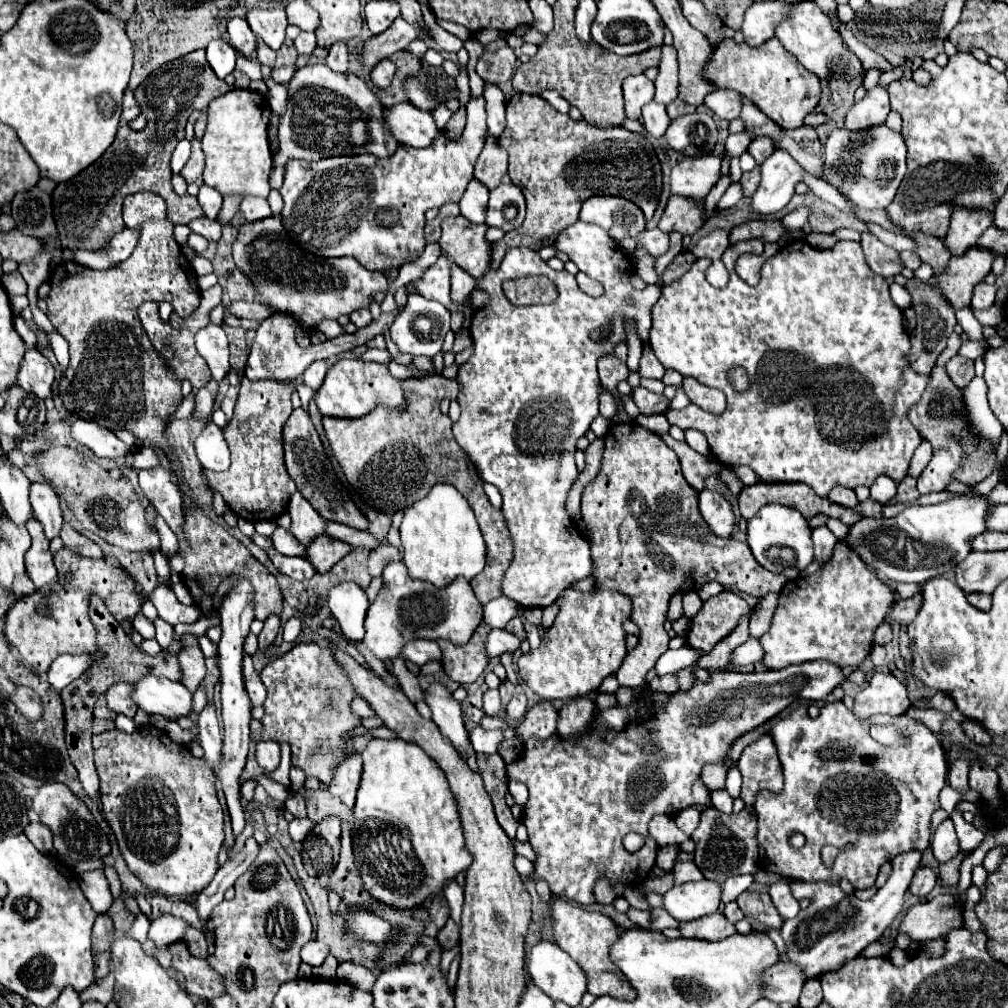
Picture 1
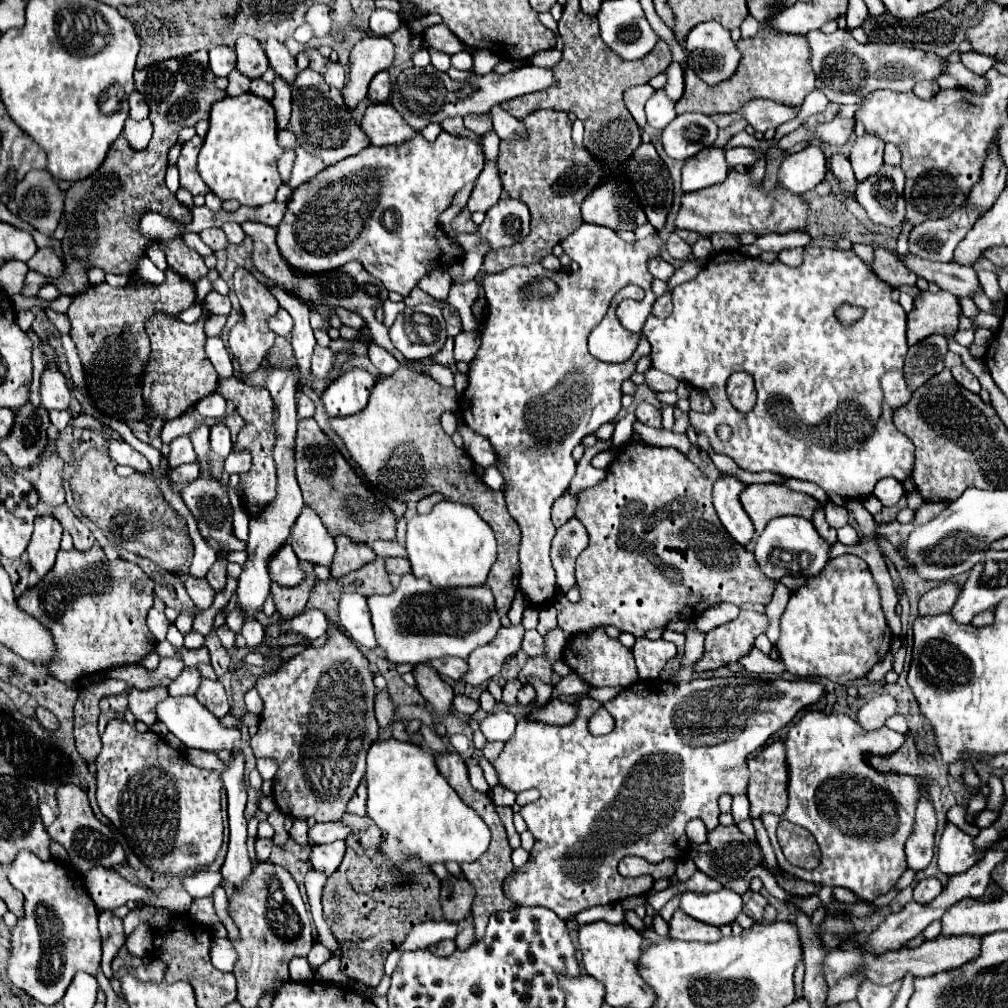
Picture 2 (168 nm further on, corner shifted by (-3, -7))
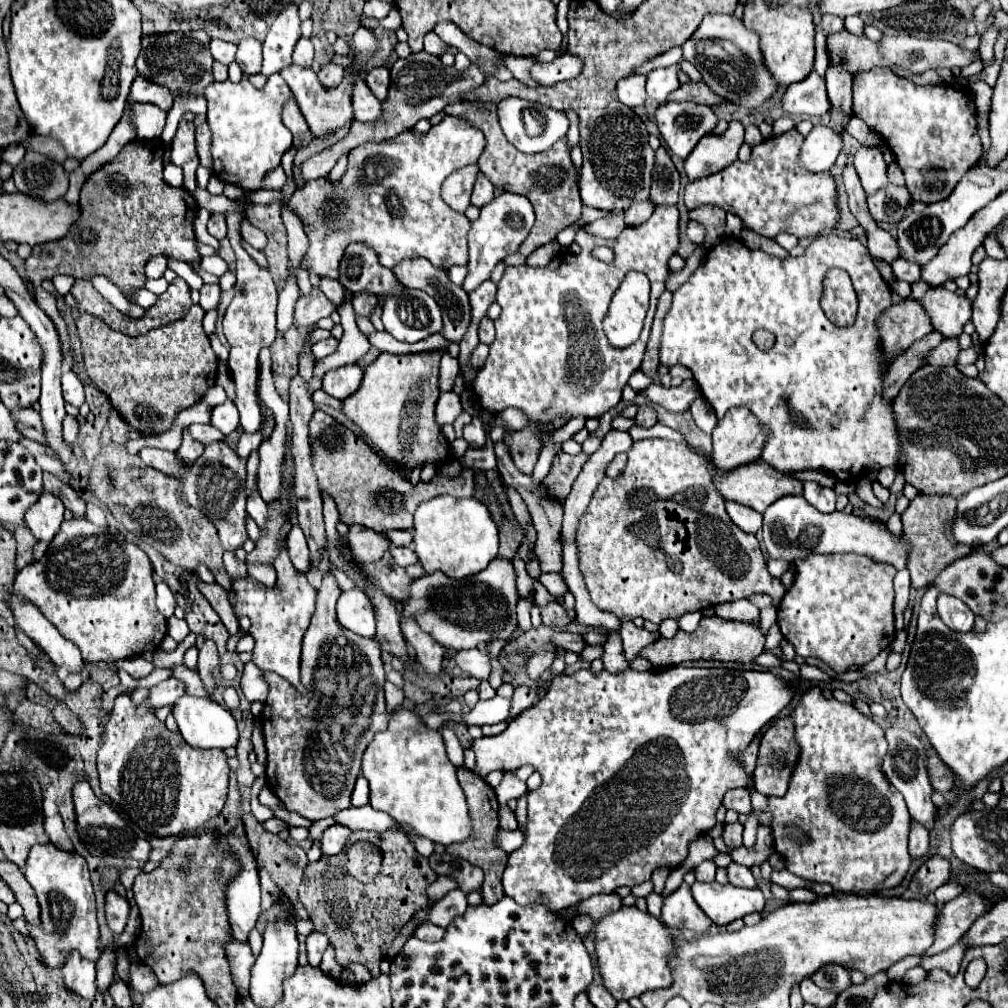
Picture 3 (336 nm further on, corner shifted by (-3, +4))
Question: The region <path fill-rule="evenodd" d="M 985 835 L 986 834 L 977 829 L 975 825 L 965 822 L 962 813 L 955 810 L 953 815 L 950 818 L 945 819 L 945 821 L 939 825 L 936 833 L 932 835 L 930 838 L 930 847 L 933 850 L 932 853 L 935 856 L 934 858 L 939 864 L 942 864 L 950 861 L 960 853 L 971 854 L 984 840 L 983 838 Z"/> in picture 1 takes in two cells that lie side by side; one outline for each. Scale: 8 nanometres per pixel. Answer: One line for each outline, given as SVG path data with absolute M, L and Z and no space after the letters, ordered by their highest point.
M958 810L954 811L950 819L953 821L956 829L956 835L959 842L959 852L971 854L978 848L986 834L977 829L975 825L965 822L962 813Z
M950 818L945 819L936 833L930 838L930 847L934 858L939 864L945 863L960 854L959 842L954 823Z

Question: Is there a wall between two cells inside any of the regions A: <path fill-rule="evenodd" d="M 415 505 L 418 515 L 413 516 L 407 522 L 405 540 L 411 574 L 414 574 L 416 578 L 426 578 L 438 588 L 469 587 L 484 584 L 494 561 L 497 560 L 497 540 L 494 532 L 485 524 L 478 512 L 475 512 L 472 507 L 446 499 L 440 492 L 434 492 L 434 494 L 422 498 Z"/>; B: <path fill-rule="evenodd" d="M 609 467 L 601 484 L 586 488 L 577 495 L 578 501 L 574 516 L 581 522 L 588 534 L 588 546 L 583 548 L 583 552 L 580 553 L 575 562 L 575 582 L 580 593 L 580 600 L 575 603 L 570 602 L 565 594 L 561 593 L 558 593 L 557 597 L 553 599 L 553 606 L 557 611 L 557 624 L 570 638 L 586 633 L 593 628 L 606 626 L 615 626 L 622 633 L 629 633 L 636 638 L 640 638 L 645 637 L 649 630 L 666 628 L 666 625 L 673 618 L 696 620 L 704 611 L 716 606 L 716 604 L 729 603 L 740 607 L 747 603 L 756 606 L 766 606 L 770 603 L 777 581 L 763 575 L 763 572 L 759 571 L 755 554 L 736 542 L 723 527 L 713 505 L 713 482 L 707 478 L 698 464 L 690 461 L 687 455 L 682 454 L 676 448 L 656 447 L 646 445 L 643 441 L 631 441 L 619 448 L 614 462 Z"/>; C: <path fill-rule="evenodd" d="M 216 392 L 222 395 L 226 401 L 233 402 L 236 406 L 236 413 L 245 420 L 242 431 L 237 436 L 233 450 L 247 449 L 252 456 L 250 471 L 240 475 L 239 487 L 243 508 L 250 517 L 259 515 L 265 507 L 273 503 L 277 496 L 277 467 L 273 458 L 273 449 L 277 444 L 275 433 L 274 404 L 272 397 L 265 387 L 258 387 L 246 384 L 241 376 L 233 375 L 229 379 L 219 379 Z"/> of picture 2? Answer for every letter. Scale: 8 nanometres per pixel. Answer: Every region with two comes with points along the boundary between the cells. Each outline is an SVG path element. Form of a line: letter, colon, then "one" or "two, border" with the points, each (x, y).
A: two, border (445, 499), (438, 501), (426, 513), (418, 514)
B: one
C: one

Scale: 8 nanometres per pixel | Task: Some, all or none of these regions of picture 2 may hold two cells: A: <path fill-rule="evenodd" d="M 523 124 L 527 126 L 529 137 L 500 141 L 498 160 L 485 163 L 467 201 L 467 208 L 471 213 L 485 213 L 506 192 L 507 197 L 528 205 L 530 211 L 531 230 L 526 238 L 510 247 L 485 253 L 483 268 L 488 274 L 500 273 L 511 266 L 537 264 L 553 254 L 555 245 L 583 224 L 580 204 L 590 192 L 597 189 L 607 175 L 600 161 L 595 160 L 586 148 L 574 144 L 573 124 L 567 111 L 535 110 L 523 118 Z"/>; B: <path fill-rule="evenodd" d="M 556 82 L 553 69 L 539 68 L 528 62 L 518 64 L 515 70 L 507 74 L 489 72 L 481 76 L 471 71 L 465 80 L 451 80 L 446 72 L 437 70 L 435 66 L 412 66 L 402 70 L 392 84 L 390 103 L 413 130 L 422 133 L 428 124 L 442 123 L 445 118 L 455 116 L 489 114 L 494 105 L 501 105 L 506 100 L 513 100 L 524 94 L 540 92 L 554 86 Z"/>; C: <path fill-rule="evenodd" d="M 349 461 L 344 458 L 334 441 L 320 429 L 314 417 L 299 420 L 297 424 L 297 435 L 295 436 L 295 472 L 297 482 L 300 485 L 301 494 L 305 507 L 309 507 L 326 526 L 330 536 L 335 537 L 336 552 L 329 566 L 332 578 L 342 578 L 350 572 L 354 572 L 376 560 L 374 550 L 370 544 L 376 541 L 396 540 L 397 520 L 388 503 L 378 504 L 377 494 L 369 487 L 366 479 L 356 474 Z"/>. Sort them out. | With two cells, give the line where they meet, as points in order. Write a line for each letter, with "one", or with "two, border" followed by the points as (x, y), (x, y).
A: two, border (496, 162), (501, 188), (504, 191)
B: one
C: two, border (335, 537), (343, 534), (355, 541), (369, 545)

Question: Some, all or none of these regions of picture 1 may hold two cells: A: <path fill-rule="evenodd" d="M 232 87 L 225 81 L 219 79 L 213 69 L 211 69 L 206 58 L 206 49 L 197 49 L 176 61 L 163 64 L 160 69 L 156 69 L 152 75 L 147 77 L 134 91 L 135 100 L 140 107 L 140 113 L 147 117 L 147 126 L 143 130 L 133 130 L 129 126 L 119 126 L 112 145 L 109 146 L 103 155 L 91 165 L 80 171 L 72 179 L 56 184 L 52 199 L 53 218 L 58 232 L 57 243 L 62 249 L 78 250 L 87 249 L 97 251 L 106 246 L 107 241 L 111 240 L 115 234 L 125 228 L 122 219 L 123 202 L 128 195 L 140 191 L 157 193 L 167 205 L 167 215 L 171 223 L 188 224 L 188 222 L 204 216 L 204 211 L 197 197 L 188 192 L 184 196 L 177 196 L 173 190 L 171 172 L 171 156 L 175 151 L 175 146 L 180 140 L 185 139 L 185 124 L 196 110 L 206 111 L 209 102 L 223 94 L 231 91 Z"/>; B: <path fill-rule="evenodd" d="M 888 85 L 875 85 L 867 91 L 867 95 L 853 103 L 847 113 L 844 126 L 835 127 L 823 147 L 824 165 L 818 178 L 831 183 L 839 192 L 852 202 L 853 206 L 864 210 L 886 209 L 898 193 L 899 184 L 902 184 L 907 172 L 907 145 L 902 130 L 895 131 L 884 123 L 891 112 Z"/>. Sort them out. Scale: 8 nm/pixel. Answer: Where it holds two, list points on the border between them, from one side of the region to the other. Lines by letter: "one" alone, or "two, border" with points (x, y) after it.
A: one
B: two, border (883, 123), (857, 130), (848, 129), (844, 126)

